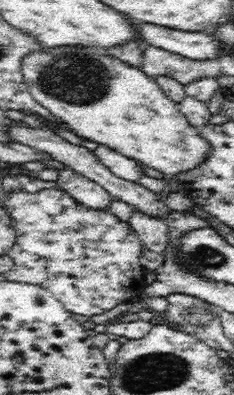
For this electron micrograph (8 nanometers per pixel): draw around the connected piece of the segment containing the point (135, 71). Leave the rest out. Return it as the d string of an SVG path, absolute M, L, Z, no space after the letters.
M72 45L33 52L23 60L21 72L34 100L66 123L76 135L104 144L144 166L160 171L166 177L178 178L178 175L190 172L200 166L212 151L208 140L202 137L198 128L192 127L180 111L179 104L169 100L154 78L148 77L138 67L120 62L120 59L110 59L95 47Z

